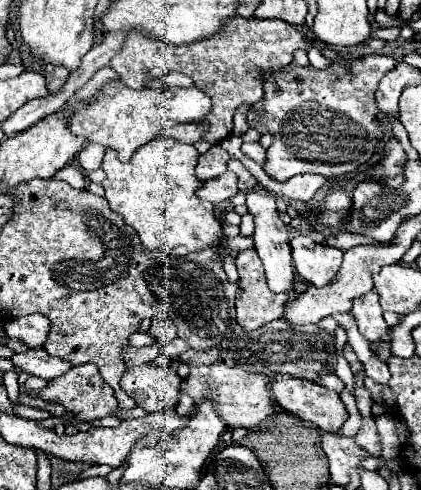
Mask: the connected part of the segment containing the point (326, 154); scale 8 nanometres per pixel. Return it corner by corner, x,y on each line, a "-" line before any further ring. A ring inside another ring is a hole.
372,53
332,61
328,69
289,65
285,75
273,69
270,75
264,76
264,115
248,113
252,127
274,137
266,151
264,171
276,181
286,181
300,173
342,177
368,165
378,151
378,141
386,133
376,123
378,109
374,93
384,73
394,69
394,65
394,57

